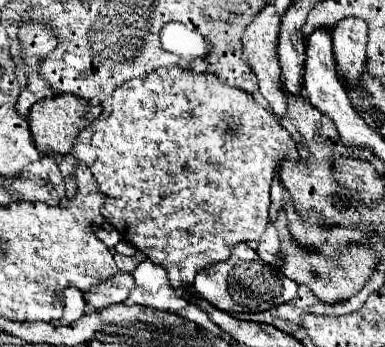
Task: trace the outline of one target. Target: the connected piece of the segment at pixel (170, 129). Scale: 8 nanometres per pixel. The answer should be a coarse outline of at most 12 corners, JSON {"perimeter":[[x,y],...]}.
{"perimeter":[[178,66],[94,122],[102,216],[174,288],[260,240],[296,144]]}

